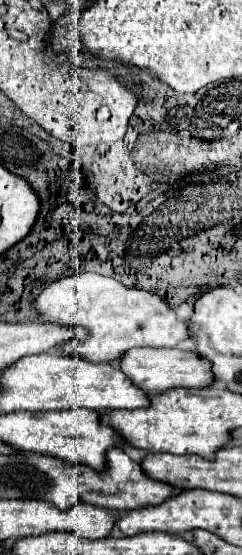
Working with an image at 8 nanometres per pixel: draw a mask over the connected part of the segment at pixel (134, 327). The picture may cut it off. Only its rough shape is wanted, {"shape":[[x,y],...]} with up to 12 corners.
{"shape":[[97,273],[35,297],[45,323],[85,327],[55,353],[95,363],[189,337],[159,295]]}

